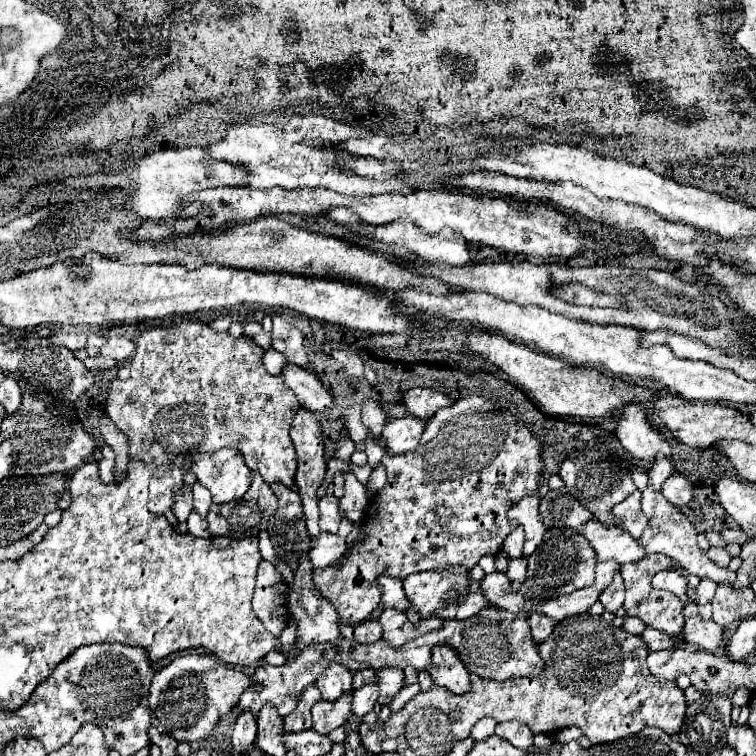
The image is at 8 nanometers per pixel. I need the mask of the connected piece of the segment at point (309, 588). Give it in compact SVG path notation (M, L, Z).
M302 559L298 571L294 573L294 589L288 591L288 613L298 621L298 651L302 651L306 645L310 643L326 643L332 639L340 637L338 625L340 625L340 617L336 613L336 609L332 607L330 601L324 601L320 597L320 593L314 589L312 585L312 567L308 559Z

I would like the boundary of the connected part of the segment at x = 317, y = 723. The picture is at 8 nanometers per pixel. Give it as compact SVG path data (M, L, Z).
M352 693L342 695L342 699L336 701L324 701L320 699L312 707L312 731L318 733L330 733L332 729L340 727L350 717L350 705L352 705Z

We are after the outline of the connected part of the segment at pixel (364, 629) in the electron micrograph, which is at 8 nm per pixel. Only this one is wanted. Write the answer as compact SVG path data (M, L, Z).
M368 619L366 623L358 623L356 627L356 635L364 635L366 637L366 643L374 643L382 637L382 627L378 625L376 619Z

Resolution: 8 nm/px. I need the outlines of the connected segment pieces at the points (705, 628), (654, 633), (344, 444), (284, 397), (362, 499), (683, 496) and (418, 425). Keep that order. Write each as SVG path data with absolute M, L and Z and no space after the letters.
M696 603L684 607L684 631L682 637L690 645L700 645L702 651L718 653L722 647L722 627L714 621L702 621L696 609Z
M646 629L640 637L644 639L644 643L650 651L660 651L660 649L670 649L672 647L672 637L658 631L658 629Z
M344 439L344 441L338 443L338 447L336 447L336 451L334 451L334 457L340 457L340 459L350 461L352 451L354 451L354 443L352 443L350 439Z
M184 321L180 325L174 325L174 327L156 327L156 329L146 329L142 331L140 339L138 339L138 347L136 347L136 353L130 361L130 379L128 381L118 381L118 379L112 379L110 381L110 389L108 389L108 397L106 397L106 415L110 417L110 421L128 437L128 457L130 459L142 459L148 467L150 467L150 499L148 499L148 511L152 511L154 515L164 515L166 511L172 509L174 505L174 491L182 485L182 479L184 479L184 473L188 471L190 463L192 463L192 457L198 455L198 453L214 453L222 447L228 447L228 449L236 449L242 453L244 457L244 463L262 475L262 479L266 483L284 483L286 487L292 487L294 485L294 471L296 471L296 453L294 453L294 445L290 441L290 423L294 419L294 415L298 413L300 409L300 403L296 399L296 395L286 387L286 383L282 383L282 377L274 377L270 375L264 365L262 365L262 347L258 347L254 343L252 337L232 337L228 331L214 331L210 325L204 325L204 323L190 323L190 321Z
M352 471L344 473L344 479L346 483L344 483L344 495L340 497L340 515L356 523L358 519L364 519L368 499L364 493L364 485L354 477Z
M674 473L666 479L662 487L662 495L670 503L674 503L674 507L684 507L692 499L692 483L684 475Z
M402 417L402 419L388 421L382 431L382 439L386 443L388 453L398 455L398 453L414 451L418 447L424 427L426 427L426 421L416 417Z

